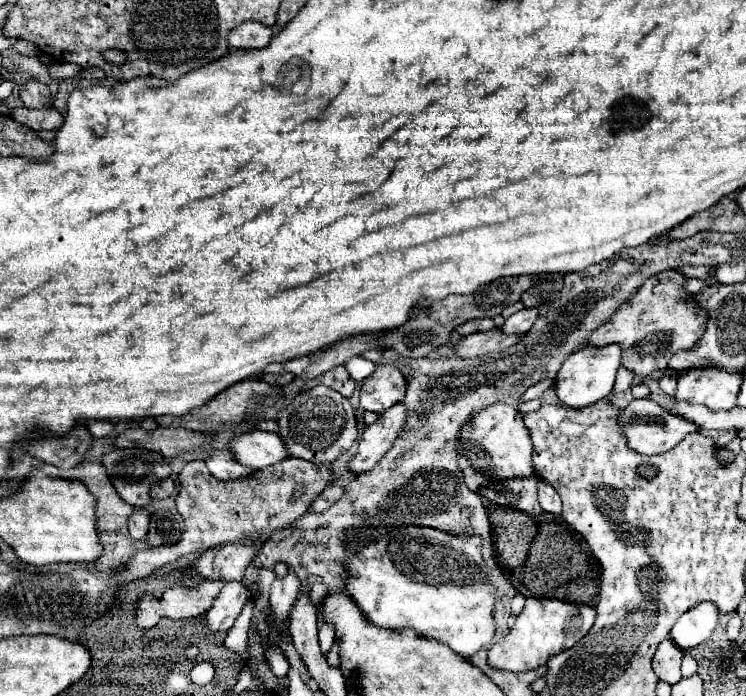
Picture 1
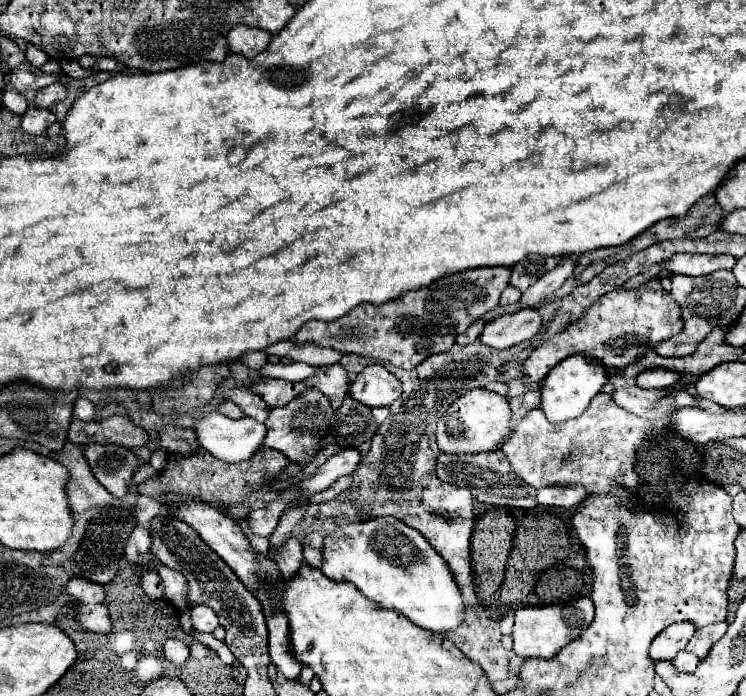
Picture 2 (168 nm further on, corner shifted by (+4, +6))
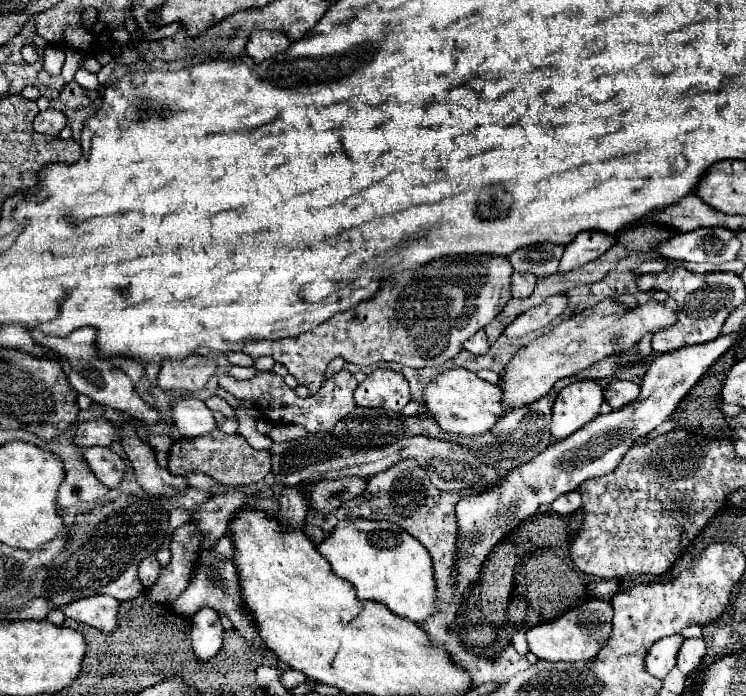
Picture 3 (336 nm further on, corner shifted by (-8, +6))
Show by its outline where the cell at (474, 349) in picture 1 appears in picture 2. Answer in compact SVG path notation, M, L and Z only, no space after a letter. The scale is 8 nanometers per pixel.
M520 309L512 315L502 315L486 323L480 341L488 347L506 349L522 341L530 341L542 327L542 319L536 309Z

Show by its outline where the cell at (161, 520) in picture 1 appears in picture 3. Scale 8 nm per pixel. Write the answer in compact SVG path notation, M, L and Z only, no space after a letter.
M198 551L198 559L196 559L196 567L194 567L194 575L192 575L192 581L190 585L186 587L186 591L172 603L174 611L182 617L192 617L196 615L198 609L202 607L212 607L216 611L222 611L230 617L232 625L236 627L236 631L250 643L254 645L262 645L260 637L258 637L258 629L256 625L252 623L252 617L248 613L244 613L244 609L240 607L240 587L238 587L238 575L236 575L236 567L230 561L216 561L214 559L214 553L212 551L204 551L200 553Z

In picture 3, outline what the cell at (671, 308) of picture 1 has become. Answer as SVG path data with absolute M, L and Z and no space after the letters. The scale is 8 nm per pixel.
M604 299L596 307L586 309L554 325L550 333L538 337L536 341L530 341L526 347L516 351L516 355L504 367L504 373L500 373L498 381L498 387L502 389L500 403L506 409L526 407L538 401L538 397L544 397L558 379L570 377L602 361L612 353L626 351L634 347L646 333L656 333L674 323L676 323L676 303L672 299L668 299L666 305L648 301L644 307L636 307L630 311L618 305L614 299Z

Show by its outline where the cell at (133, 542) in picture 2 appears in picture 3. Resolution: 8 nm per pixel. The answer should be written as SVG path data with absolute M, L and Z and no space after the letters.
M154 555L146 557L138 567L138 577L140 577L142 585L148 589L150 585L154 585L154 583L156 583L158 575L160 575L160 565L158 565L156 557L154 557Z

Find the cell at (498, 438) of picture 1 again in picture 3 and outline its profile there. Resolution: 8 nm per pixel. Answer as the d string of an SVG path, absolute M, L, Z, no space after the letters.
M446 369L442 373L438 373L424 389L422 399L426 401L428 413L432 413L432 417L438 421L438 425L446 431L458 433L458 435L482 435L486 433L490 427L494 427L494 423L504 415L504 407L500 405L500 387L492 385L488 381L482 381L476 373L466 371L466 369Z

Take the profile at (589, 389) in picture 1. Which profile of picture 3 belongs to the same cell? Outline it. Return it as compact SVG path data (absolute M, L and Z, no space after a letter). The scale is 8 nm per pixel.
M578 381L564 387L552 407L552 437L562 441L598 417L602 401L602 387L596 381Z

